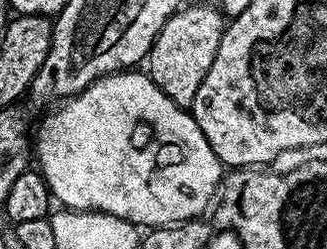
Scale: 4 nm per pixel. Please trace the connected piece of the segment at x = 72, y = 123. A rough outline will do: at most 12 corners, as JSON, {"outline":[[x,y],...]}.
{"outline":[[142,71],[32,137],[70,211],[201,218],[224,180],[193,112]]}

